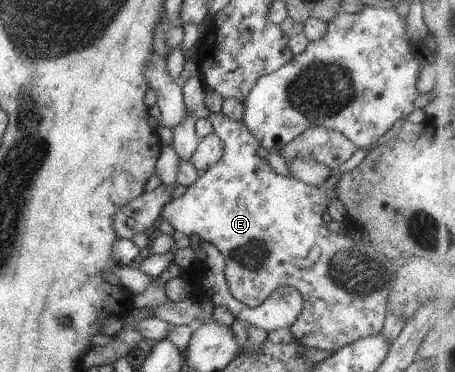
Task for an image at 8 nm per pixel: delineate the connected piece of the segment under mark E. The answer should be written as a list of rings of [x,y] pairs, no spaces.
[[[208,113],[207,119],[210,119],[213,133],[224,143],[224,153],[219,161],[216,161],[212,167],[202,173],[202,177],[198,177],[190,187],[186,187],[186,191],[180,197],[168,200],[161,207],[157,221],[158,224],[160,220],[168,221],[179,236],[184,234],[193,240],[206,241],[206,243],[212,244],[220,252],[220,255],[224,257],[224,275],[232,297],[244,305],[256,306],[262,303],[277,287],[291,287],[292,289],[296,289],[302,298],[302,311],[296,317],[296,321],[288,327],[288,331],[291,333],[294,341],[298,345],[302,345],[302,347],[318,349],[318,351],[334,352],[340,349],[340,347],[344,347],[347,343],[379,333],[385,314],[387,313],[388,293],[390,293],[392,283],[394,283],[393,269],[386,266],[385,262],[375,254],[375,248],[368,241],[350,239],[348,235],[345,235],[344,231],[332,232],[322,221],[322,212],[326,210],[325,206],[329,204],[328,201],[336,198],[334,185],[340,179],[340,175],[330,175],[321,186],[310,186],[292,177],[276,175],[276,173],[272,172],[272,169],[270,169],[264,158],[260,159],[256,157],[255,150],[258,149],[259,145],[242,123],[231,121],[224,115],[220,115],[220,113]]]

